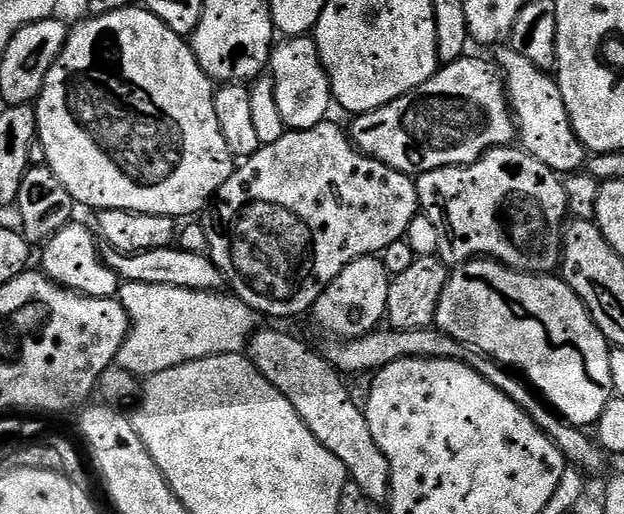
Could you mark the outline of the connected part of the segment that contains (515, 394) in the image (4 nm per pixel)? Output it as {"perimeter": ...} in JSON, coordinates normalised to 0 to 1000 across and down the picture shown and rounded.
{"perimeter":[[[697,634],[683,640],[657,640],[655,644],[604,640],[593,646],[591,652],[582,652],[572,660],[532,663],[526,683],[522,681],[522,696],[540,722],[553,732],[601,726],[611,714],[625,710],[639,698],[726,698],[744,706],[772,733],[779,733],[779,741],[785,741],[785,749],[792,749],[792,757],[804,757],[804,765],[811,765],[811,772],[817,772],[817,780],[824,780],[824,788],[837,794],[862,827],[862,835],[869,835],[885,852],[888,866],[894,866],[894,874],[915,907],[931,911],[942,920],[962,916],[968,909],[970,879],[963,875],[957,856],[947,844],[938,842],[931,833],[915,829],[899,815],[864,767],[856,765],[854,755],[838,735],[829,733],[806,706],[796,706],[784,691],[772,691],[747,669],[736,667],[728,656],[721,656]]]}

